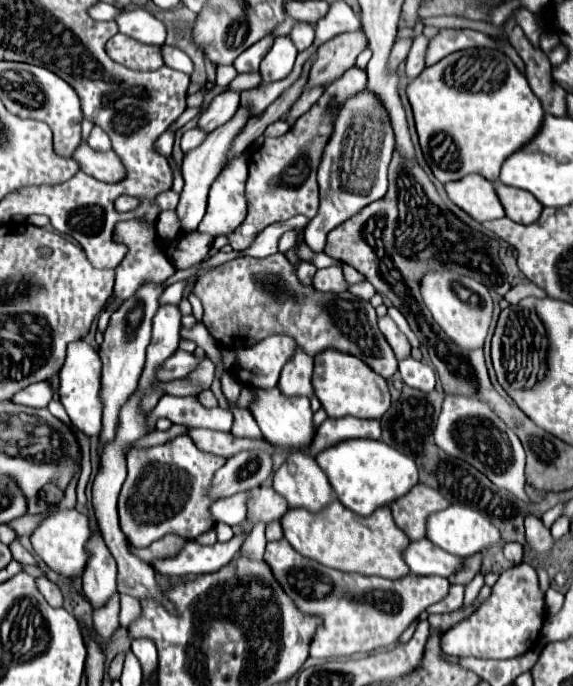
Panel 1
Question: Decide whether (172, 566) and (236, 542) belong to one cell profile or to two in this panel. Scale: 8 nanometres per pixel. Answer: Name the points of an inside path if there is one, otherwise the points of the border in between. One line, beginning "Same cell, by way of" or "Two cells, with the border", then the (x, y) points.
Same cell, by way of (207, 565)

